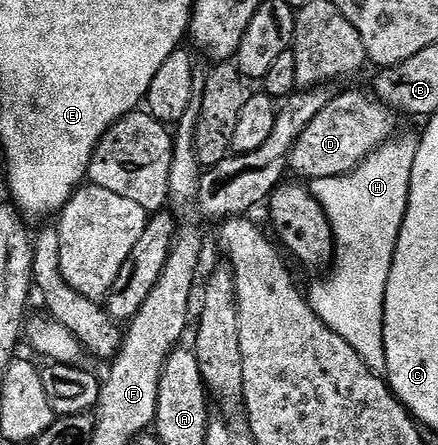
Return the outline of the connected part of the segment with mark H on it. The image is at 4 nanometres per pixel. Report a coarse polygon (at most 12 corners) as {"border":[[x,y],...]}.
{"border":[[419,136],[315,179],[334,234],[310,308],[386,374],[388,273]]}

